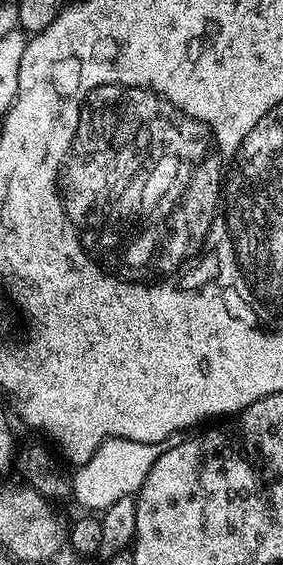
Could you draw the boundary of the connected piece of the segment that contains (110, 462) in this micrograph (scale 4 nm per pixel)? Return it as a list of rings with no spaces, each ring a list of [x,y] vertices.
[[[174,433],[165,440],[145,444],[124,438],[109,438],[99,446],[97,452],[83,466],[78,467],[76,476],[72,477],[73,498],[87,508],[104,510],[111,507],[117,500],[134,497],[153,466],[172,448],[177,448],[188,438],[188,433]]]

